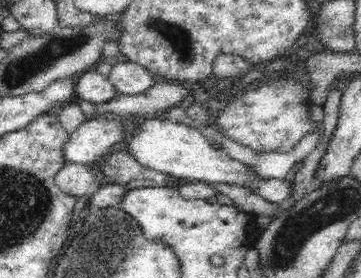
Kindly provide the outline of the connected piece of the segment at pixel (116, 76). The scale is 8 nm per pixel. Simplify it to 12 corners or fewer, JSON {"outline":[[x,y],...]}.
{"outline":[[123,60],[107,79],[118,95],[138,95],[157,82]]}

